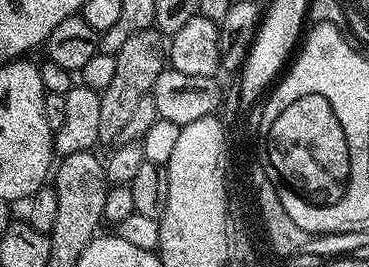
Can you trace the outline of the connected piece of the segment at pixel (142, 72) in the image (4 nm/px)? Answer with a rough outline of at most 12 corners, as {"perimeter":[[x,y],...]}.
{"perimeter":[[138,32],[114,53],[99,92],[99,144],[114,145],[165,67],[160,35]]}

